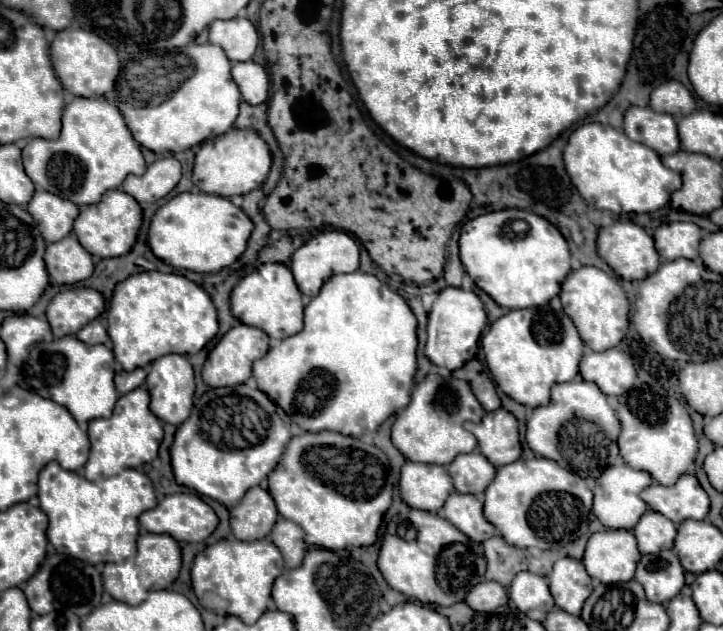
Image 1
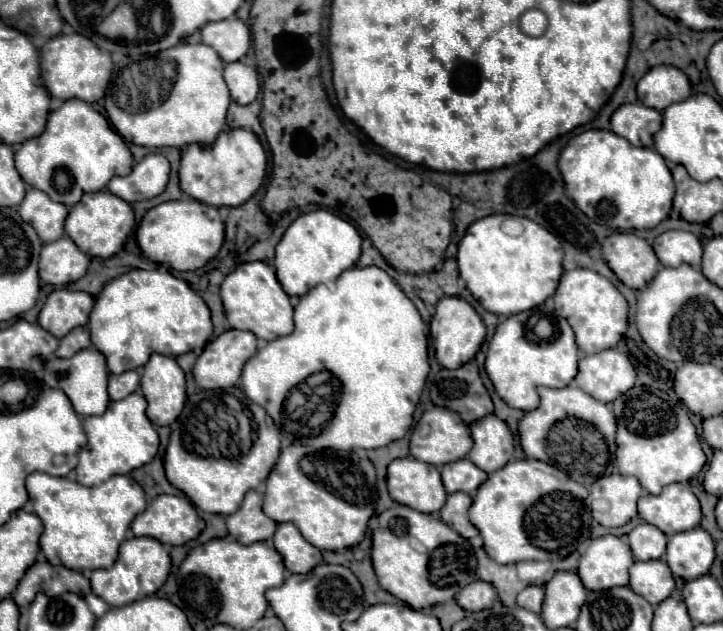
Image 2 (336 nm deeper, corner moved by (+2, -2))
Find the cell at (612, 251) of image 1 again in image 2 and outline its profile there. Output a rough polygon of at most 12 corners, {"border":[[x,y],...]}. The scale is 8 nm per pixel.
{"border":[[634,232],[610,234],[602,254],[634,290],[660,268],[652,246]]}

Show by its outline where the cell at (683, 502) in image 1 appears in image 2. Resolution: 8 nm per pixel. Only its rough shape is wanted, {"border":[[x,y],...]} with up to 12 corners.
{"border":[[690,484],[642,496],[638,516],[666,536],[700,524]]}

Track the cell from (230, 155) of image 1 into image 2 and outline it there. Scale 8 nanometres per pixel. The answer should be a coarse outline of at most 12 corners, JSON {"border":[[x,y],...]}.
{"border":[[252,130],[182,150],[180,188],[208,206],[240,206],[266,176]]}

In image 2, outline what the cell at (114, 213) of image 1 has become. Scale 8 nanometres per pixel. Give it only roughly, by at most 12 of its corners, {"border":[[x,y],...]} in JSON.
{"border":[[82,196],[64,230],[88,256],[114,256],[130,230],[128,202]]}

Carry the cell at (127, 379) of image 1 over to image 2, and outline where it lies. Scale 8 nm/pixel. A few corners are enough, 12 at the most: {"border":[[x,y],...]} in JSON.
{"border":[[128,370],[108,380],[110,400],[136,392],[140,376]]}

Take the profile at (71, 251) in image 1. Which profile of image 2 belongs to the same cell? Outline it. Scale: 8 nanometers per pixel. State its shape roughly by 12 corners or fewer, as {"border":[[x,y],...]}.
{"border":[[62,236],[44,244],[40,278],[52,286],[86,274],[88,256]]}

